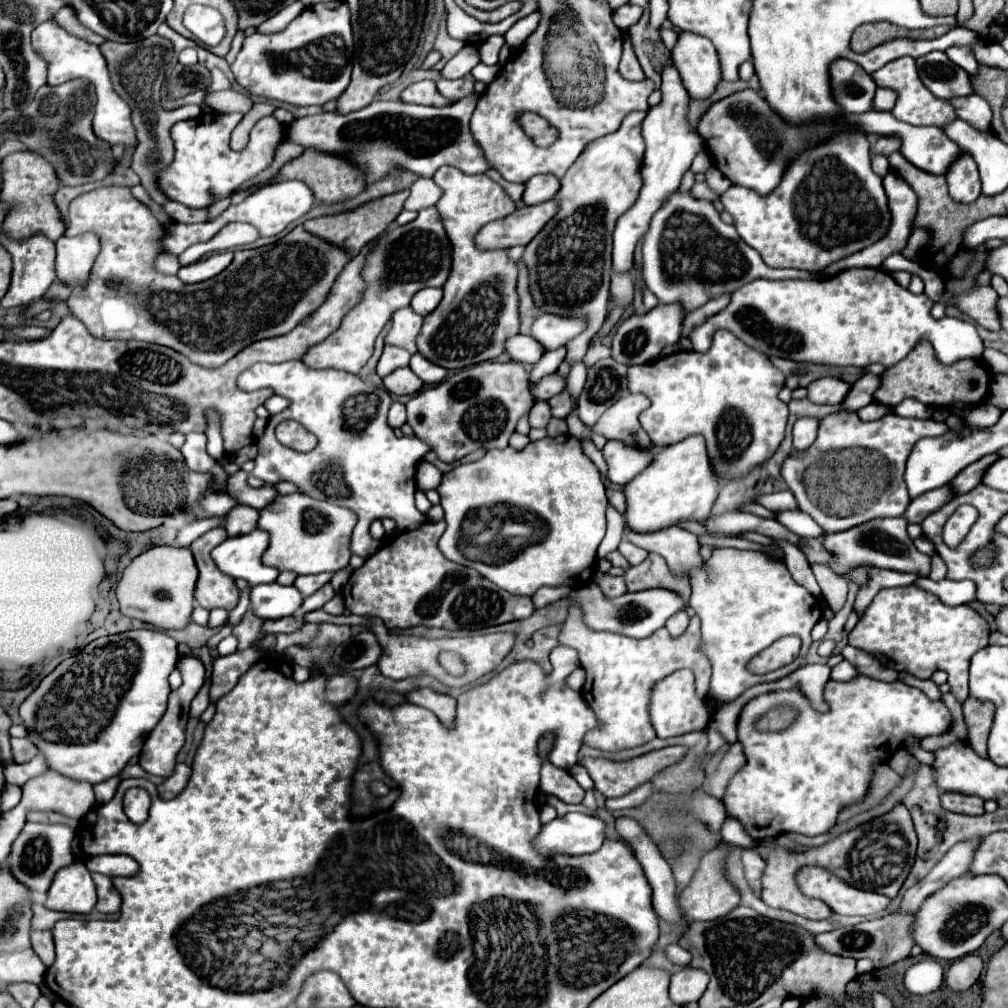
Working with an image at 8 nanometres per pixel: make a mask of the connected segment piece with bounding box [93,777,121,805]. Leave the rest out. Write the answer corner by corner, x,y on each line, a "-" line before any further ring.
111,777
111,779
107,779
107,781
103,781
103,783
99,783
99,785
93,787
93,791
95,791
95,799
97,799
97,805
107,803
107,801
115,795
119,783
121,783
121,777

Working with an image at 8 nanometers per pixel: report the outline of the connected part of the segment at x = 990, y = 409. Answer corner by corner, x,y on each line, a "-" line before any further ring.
983,403
983,405
977,405
977,407
965,417
965,423
967,423
969,427
989,427
989,425
995,425
995,423
999,421
1001,413
1003,413
1003,411
1001,411
999,407

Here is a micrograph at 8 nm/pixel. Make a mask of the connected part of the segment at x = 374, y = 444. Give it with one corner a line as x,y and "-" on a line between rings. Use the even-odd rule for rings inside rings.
301,361
277,365
255,363
237,377
237,387
241,391
271,387
277,395
291,399
289,409
269,417
265,433
257,441
259,453
251,475
265,483
291,481
313,499
331,501
355,511
359,517
351,539
351,551
355,555
367,559
381,547
381,541
375,541
369,535
369,525
375,519
389,517
397,523
399,531
417,529
425,523
425,515
417,511
413,497
417,491
417,465
429,453
429,445
423,439
419,441
417,435
397,437
393,433
387,423
387,411
393,403
387,389
379,389
347,371
309,369
-
287,419
301,423
319,437
319,443
311,453
295,453
277,441
275,427

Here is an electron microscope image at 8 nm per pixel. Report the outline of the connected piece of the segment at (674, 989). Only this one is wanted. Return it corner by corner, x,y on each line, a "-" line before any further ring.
681,969
671,977
671,999
679,1005
699,1001
709,983
709,975
703,969

